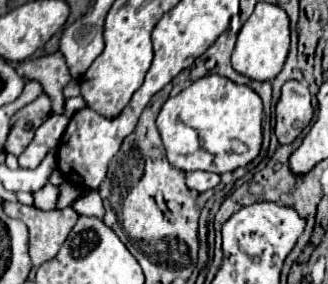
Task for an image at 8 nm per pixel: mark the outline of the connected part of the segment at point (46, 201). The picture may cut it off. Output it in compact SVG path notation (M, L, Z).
M46 184L42 190L34 192L34 206L40 210L54 210L58 200L58 188L54 184Z

